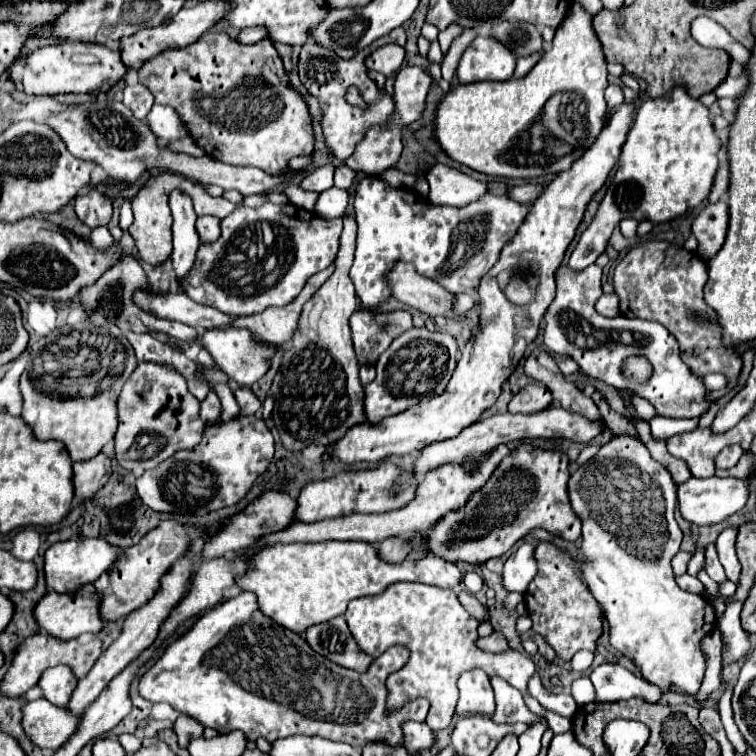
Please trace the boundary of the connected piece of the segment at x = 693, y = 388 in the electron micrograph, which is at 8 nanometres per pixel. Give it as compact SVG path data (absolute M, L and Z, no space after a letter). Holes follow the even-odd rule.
M562 264L556 270L556 298L544 314L544 344L560 356L574 358L580 368L602 380L616 390L632 390L642 398L650 400L660 416L666 418L696 418L704 414L710 404L704 400L706 388L702 378L694 376L678 354L676 338L664 330L660 322L648 320L608 320L594 310L594 302L600 292L602 268L590 264L584 270L572 270ZM642 354L652 364L650 378L640 384L624 376L626 356Z

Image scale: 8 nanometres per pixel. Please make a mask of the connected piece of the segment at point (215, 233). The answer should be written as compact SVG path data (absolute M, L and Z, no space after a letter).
M216 216L198 218L198 234L200 234L200 240L204 242L216 240L220 236L220 218Z

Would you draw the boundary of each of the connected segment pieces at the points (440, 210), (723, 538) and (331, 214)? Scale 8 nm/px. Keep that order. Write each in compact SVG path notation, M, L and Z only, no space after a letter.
M366 176L356 184L354 192L354 218L358 222L358 242L356 242L356 258L350 269L350 278L355 286L363 310L374 308L378 302L390 296L390 288L384 280L384 274L396 260L412 262L418 274L424 274L436 282L440 282L450 292L464 292L466 288L476 288L480 278L488 274L492 264L496 262L502 246L512 238L526 216L528 208L514 202L508 196L484 194L482 198L462 206L430 206L422 202L414 192L406 188L390 188L386 182Z
M728 526L720 532L718 540L716 540L716 550L718 550L718 558L720 558L720 564L724 566L726 570L726 576L736 582L736 578L740 576L740 562L736 558L736 534L738 534L738 528L736 526Z
M332 186L318 196L314 212L320 214L322 218L336 218L336 216L344 216L346 204L348 204L348 192Z

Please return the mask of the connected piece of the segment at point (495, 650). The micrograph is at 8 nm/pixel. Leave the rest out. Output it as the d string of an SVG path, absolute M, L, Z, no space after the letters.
M494 632L494 634L488 636L488 638L478 638L476 644L478 644L480 650L484 650L484 652L492 652L492 654L502 654L502 652L508 650L508 642L506 642L506 638L504 638L502 634L498 634L498 632Z

